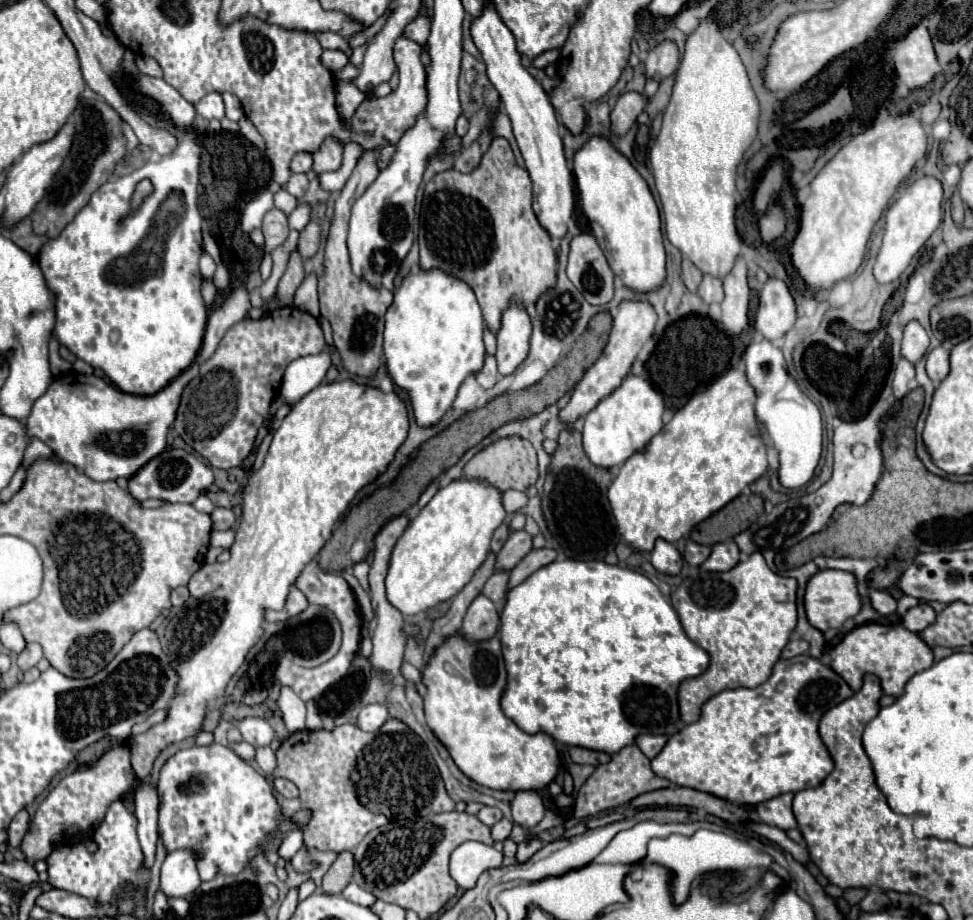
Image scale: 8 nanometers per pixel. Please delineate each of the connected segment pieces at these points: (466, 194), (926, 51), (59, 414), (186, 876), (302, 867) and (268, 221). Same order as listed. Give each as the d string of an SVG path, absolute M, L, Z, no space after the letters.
M494 138L474 172L462 174L446 170L436 174L426 184L424 196L428 198L428 216L420 218L420 266L440 268L470 284L482 308L484 322L492 332L498 332L502 312L508 308L510 298L520 300L524 306L532 306L542 292L556 284L556 252L552 248L552 240L532 210L530 176L516 164L506 138Z
M924 24L910 28L910 32L894 44L892 52L896 72L910 90L926 86L940 72L932 37Z
M190 366L174 382L170 382L164 390L160 390L154 396L132 396L114 386L108 386L102 378L88 376L88 374L72 374L72 376L56 378L46 390L46 394L42 394L34 402L32 412L26 418L28 438L40 438L44 444L48 444L54 450L58 458L62 458L64 462L70 462L72 466L76 466L78 472L86 474L92 480L116 480L120 476L130 478L148 460L164 452L166 432L176 418L176 408L180 402L182 388L194 376L196 376L196 366Z
M190 848L168 852L162 864L160 888L166 896L186 896L200 886L196 856Z
M300 850L300 852L292 858L292 866L294 866L294 870L298 870L298 872L306 872L306 870L310 870L310 868L312 868L312 862L310 862L308 852Z
M278 208L270 210L264 216L262 222L262 232L266 238L266 250L274 250L276 246L280 246L286 238L288 238L288 218L284 212L280 212Z

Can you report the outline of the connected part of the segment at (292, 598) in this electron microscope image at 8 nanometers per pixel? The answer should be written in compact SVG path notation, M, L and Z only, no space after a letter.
M292 586L290 592L288 592L286 606L284 606L284 608L286 608L286 616L282 616L282 620L290 620L290 618L294 618L294 616L300 614L306 606L308 606L306 596L304 596L296 586Z

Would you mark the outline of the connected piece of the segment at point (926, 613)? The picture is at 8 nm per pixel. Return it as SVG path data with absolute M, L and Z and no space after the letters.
M920 602L918 606L910 608L910 610L902 616L902 626L904 626L906 630L910 630L910 632L920 632L920 630L924 630L926 626L930 626L930 624L934 622L934 618L936 618L936 612L932 610L932 606L926 604L926 602Z

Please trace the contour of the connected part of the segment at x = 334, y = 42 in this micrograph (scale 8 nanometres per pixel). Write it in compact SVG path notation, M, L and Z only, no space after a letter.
M316 32L314 36L318 38L318 42L320 42L322 48L340 50L340 52L344 52L348 58L352 56L352 48L350 48L350 44L348 44L342 36L338 36L338 34L334 34L334 32Z

